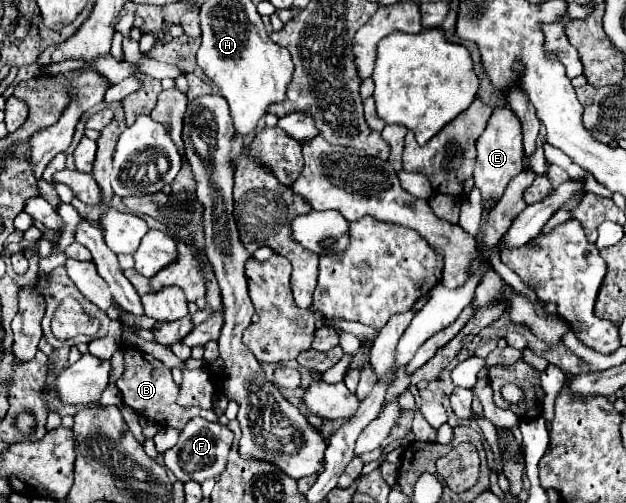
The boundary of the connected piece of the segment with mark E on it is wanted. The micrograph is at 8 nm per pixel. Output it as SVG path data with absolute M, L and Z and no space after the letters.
M495 107L483 135L477 139L477 163L475 163L475 187L481 191L483 201L493 197L499 199L507 183L523 171L523 131L517 113L511 107Z

